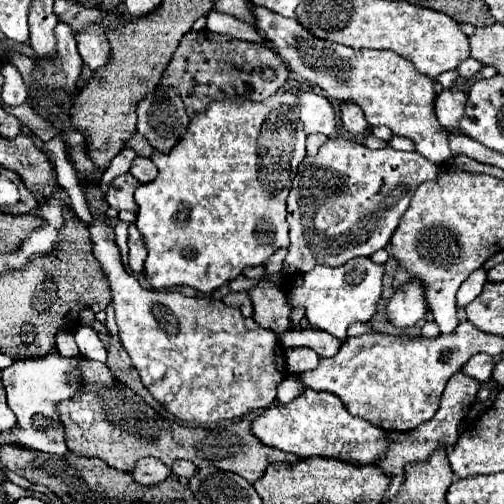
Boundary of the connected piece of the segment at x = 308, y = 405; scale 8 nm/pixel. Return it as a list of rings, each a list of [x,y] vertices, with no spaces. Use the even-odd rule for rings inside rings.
[[[306,388],[300,398],[294,398],[288,404],[272,404],[268,410],[264,410],[258,418],[254,418],[252,432],[264,444],[280,448],[284,452],[292,452],[300,458],[342,458],[344,462],[356,466],[374,464],[388,446],[382,428],[372,426],[366,420],[350,414],[336,394],[316,392],[310,388]]]

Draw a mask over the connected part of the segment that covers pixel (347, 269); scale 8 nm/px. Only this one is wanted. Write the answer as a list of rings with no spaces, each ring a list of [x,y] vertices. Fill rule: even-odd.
[[[356,258],[340,267],[316,266],[304,280],[306,318],[314,328],[326,330],[344,340],[346,330],[354,322],[368,322],[380,302],[384,266],[372,264],[370,258]]]

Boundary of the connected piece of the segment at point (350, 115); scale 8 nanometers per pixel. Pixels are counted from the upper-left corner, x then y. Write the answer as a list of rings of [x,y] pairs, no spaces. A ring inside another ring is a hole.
[[[342,104],[342,124],[352,136],[362,136],[368,128],[368,122],[356,104]]]

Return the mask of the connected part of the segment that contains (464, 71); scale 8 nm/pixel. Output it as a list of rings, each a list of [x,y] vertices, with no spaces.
[[[468,58],[468,60],[464,60],[464,64],[458,66],[458,72],[460,72],[462,78],[472,78],[474,74],[478,74],[478,72],[482,70],[482,66],[484,66],[484,64],[480,64],[478,60]]]

